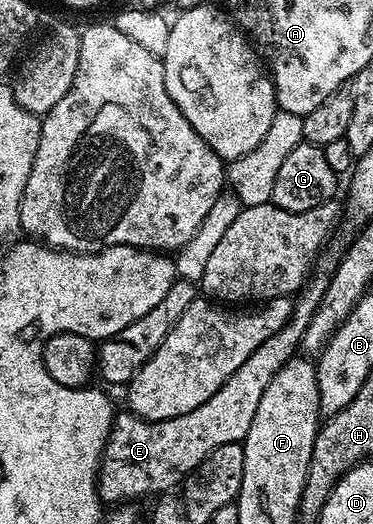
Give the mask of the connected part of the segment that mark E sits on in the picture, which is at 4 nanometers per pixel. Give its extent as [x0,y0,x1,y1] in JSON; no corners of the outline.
[96,255,339,504]

